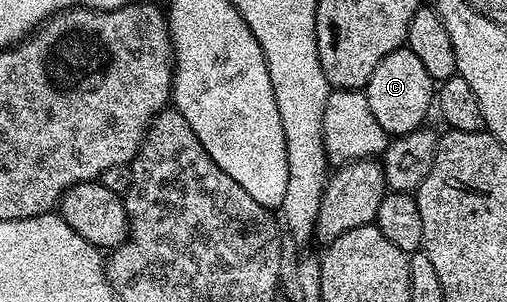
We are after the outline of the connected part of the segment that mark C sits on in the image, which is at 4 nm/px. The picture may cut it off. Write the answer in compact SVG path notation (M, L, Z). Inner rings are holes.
M408 45L395 49L375 65L375 73L365 82L363 88L365 103L371 105L373 119L379 121L386 136L396 137L418 130L435 103L435 81L427 73L419 57L411 53Z

